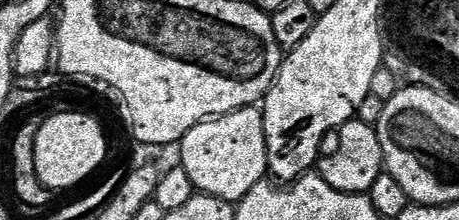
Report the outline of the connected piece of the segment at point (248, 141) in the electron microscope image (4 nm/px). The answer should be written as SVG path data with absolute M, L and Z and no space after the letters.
M249 107L233 113L225 113L222 117L214 117L211 121L203 121L195 125L178 143L180 149L179 168L190 175L190 183L203 196L217 197L223 201L238 203L255 187L265 180L268 173L268 152L266 151L266 131L264 130L264 115L259 108Z

